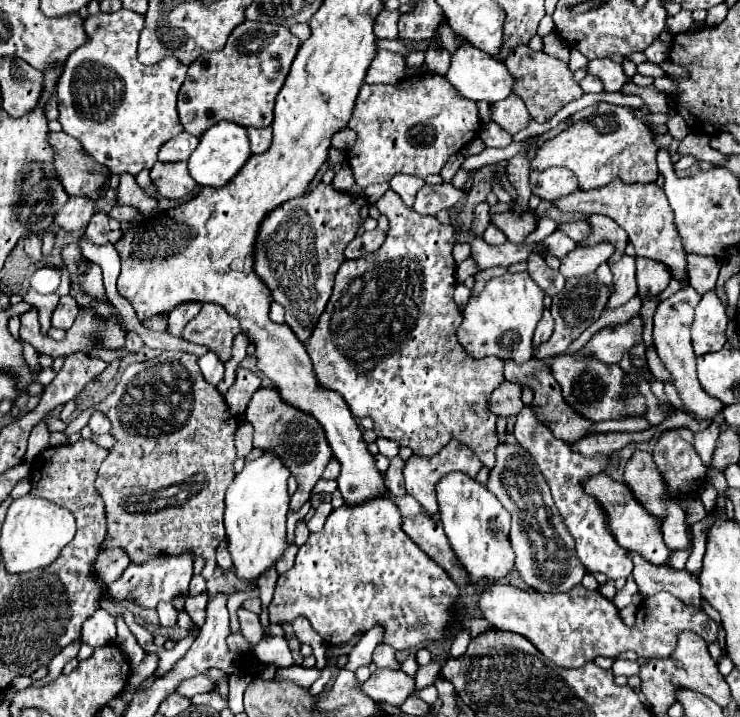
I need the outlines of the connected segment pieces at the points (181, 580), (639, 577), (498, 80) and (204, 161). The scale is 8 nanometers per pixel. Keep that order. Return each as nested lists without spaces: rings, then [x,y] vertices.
[[[155,557],[151,565],[129,565],[125,573],[107,587],[111,601],[131,601],[143,609],[155,609],[159,601],[173,601],[177,595],[189,593],[189,581],[193,577],[191,557]]]
[[[631,553],[629,559],[635,565],[633,573],[635,573],[635,581],[639,585],[639,591],[643,593],[643,597],[651,597],[659,591],[667,591],[667,593],[679,597],[681,601],[687,601],[689,605],[701,607],[699,581],[693,573],[687,573],[685,569],[675,571],[667,565],[653,565],[637,553]]]
[[[463,45],[453,53],[451,67],[445,73],[445,77],[461,97],[471,99],[471,101],[495,103],[495,101],[501,101],[503,97],[511,95],[511,75],[507,73],[507,67],[501,61],[491,59],[487,53],[471,47],[471,45]]]
[[[219,121],[201,135],[197,149],[189,157],[189,173],[201,187],[225,187],[249,157],[251,151],[245,129],[241,125],[233,125],[233,121]]]

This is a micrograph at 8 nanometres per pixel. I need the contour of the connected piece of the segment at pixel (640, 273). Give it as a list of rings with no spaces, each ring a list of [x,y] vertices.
[[[637,257],[637,295],[641,299],[659,295],[669,281],[671,273],[667,273],[665,265],[659,265],[659,261],[651,261],[645,257]]]

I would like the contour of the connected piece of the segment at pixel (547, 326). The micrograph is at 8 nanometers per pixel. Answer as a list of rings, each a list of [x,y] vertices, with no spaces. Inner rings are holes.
[[[545,309],[543,319],[539,321],[539,325],[537,325],[537,329],[535,329],[533,345],[535,345],[535,347],[539,347],[541,343],[545,343],[545,341],[551,337],[551,333],[553,333],[553,317],[551,317],[549,309]]]

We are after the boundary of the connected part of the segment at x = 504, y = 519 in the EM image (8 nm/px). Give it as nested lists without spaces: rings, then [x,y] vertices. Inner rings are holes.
[[[449,473],[437,485],[439,519],[443,523],[449,545],[467,571],[469,583],[497,583],[505,579],[515,567],[515,553],[509,543],[509,511],[493,497],[493,493],[467,477],[465,473]]]

